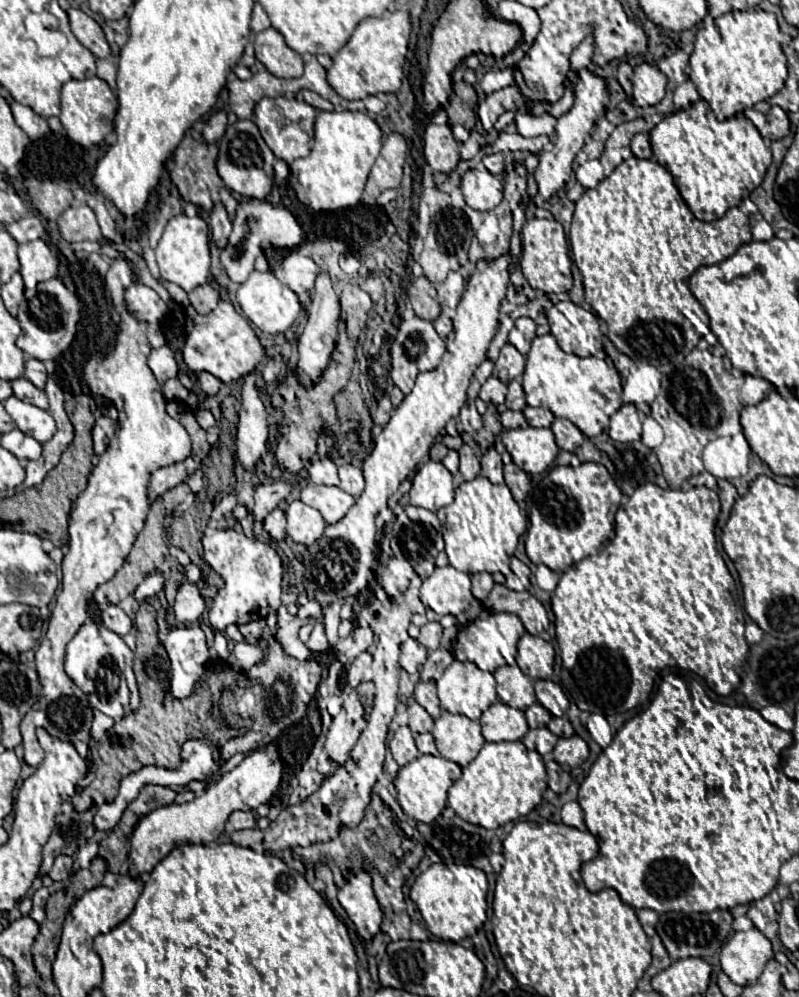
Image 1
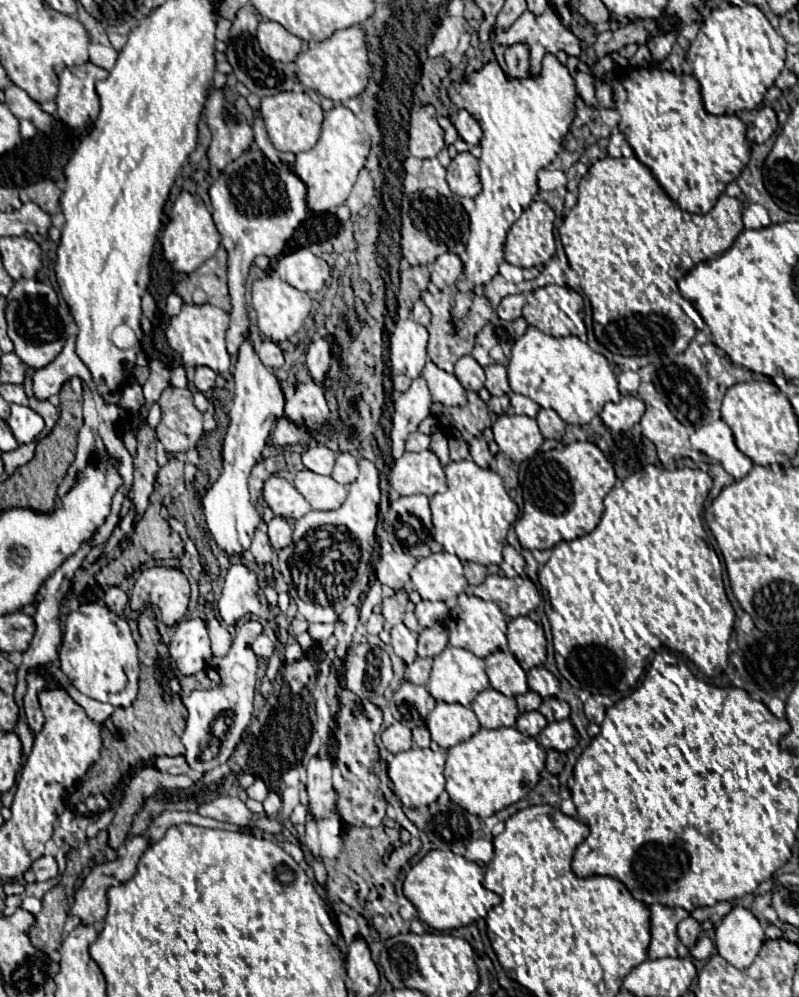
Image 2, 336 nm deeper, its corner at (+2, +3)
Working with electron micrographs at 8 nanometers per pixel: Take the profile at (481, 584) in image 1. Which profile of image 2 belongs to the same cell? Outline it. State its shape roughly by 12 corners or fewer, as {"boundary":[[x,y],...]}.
{"boundary":[[465,563],[469,585],[479,585],[487,569],[479,563]]}

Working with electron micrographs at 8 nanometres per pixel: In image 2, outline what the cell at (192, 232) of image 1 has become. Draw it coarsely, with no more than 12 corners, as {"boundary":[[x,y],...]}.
{"boundary":[[181,191],[163,229],[163,257],[193,273],[221,243],[199,195]]}

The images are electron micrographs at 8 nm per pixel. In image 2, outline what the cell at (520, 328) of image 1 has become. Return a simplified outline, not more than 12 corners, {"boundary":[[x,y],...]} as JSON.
{"boundary":[[509,295],[497,307],[505,321],[521,317],[523,295]]}

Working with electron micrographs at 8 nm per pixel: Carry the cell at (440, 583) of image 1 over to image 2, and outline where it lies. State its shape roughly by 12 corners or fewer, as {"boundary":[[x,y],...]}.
{"boundary":[[447,551],[411,571],[427,601],[457,599],[467,587],[461,561]]}

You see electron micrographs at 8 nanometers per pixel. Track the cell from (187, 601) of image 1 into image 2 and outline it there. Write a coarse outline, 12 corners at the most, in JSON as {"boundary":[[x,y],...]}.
{"boundary":[[179,569],[141,571],[129,605],[153,603],[163,623],[177,623],[189,603]]}

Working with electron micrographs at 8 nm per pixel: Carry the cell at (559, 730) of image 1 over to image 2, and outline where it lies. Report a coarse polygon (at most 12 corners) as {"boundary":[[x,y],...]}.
{"boundary":[[543,699],[539,712],[547,721],[569,718],[566,702]]}

